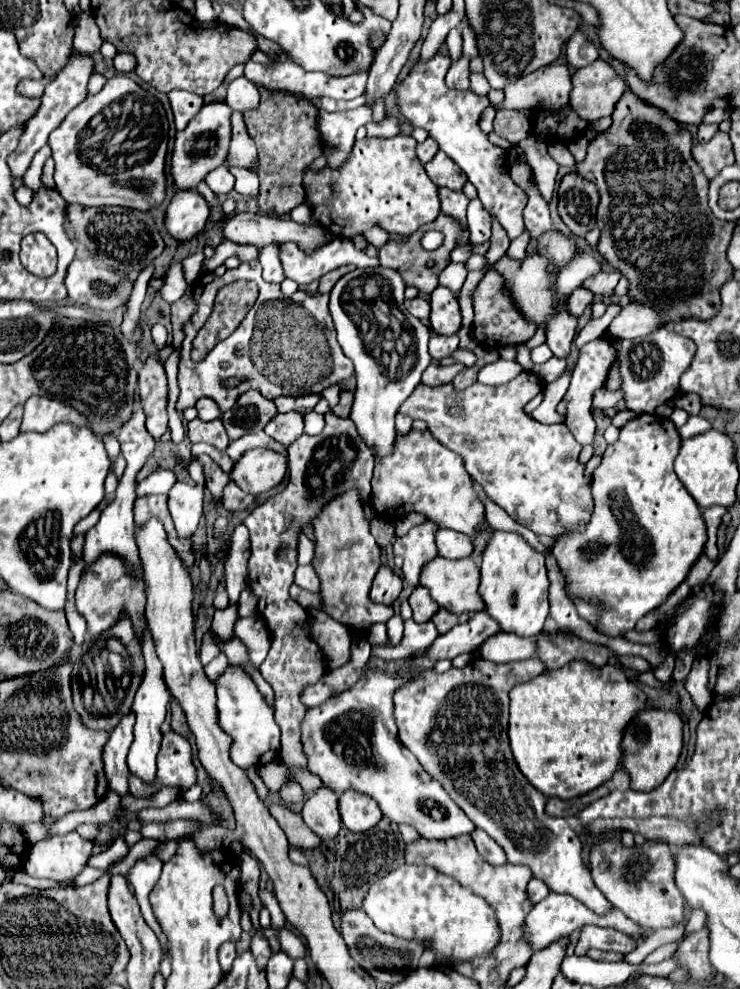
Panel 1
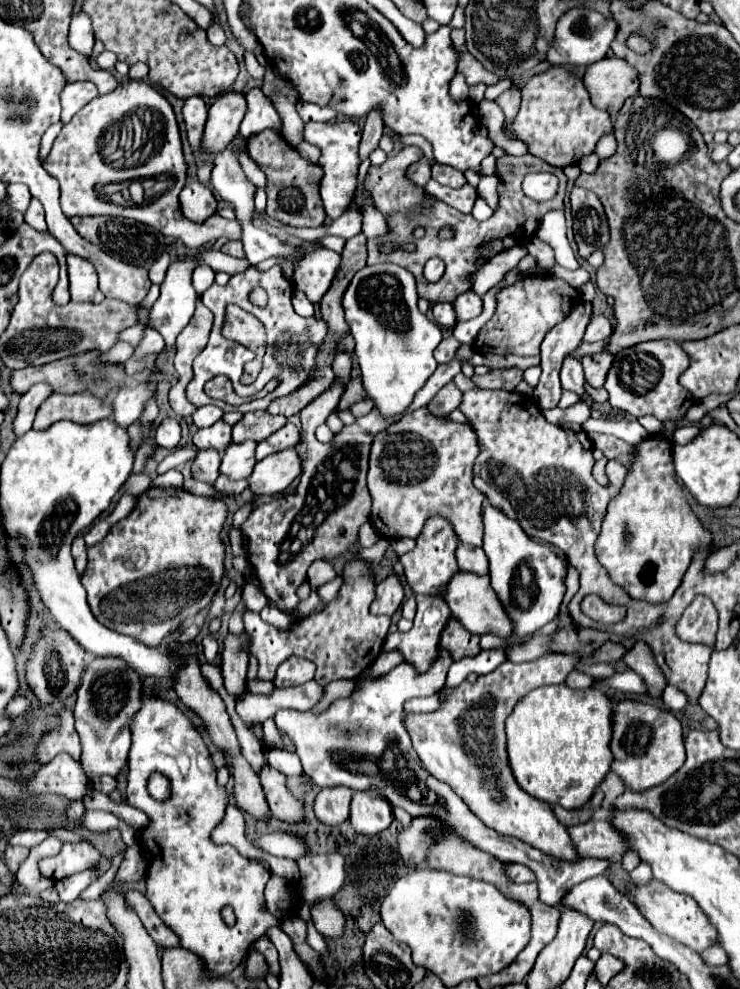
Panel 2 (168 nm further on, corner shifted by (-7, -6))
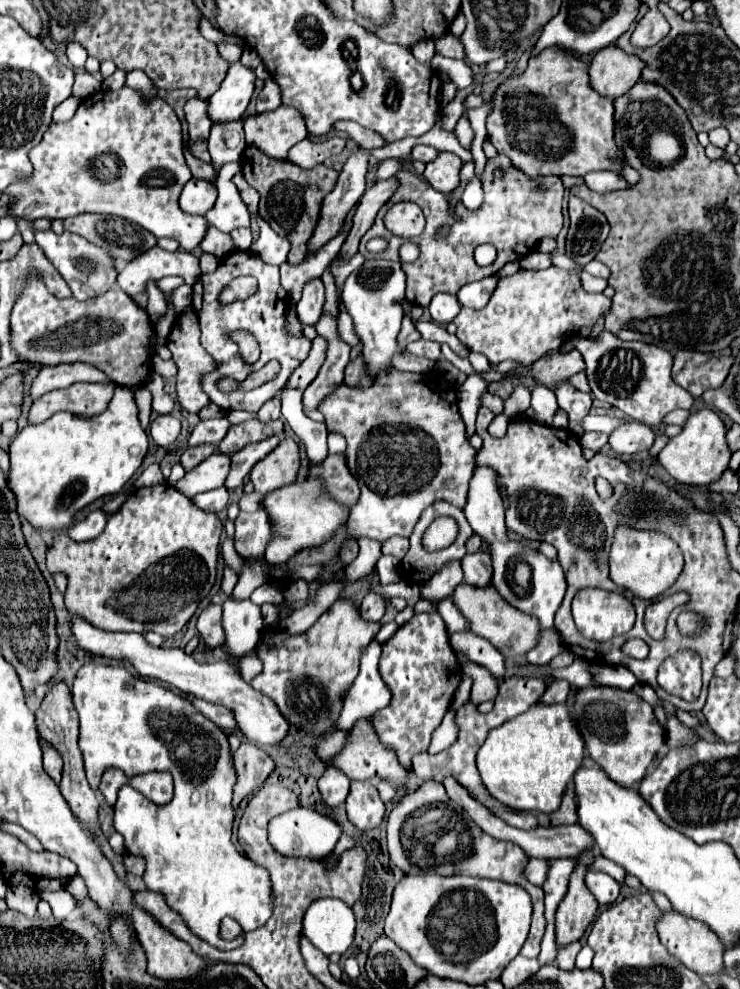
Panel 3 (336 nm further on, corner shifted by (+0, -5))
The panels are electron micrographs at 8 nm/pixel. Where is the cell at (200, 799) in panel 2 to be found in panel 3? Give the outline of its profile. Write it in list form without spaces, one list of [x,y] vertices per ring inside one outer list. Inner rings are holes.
[[[82,666],[76,674],[72,696],[76,696],[76,710],[80,718],[80,750],[84,769],[93,789],[98,788],[108,766],[122,768],[128,778],[152,770],[166,770],[174,776],[174,798],[164,806],[154,806],[130,786],[120,788],[118,800],[114,804],[114,828],[124,836],[126,850],[146,860],[146,888],[162,894],[166,904],[176,914],[180,914],[192,934],[196,934],[200,940],[218,950],[232,950],[234,946],[240,946],[244,942],[244,936],[238,936],[232,942],[222,940],[220,920],[224,916],[232,916],[242,926],[242,934],[246,934],[266,924],[272,914],[272,900],[268,872],[246,856],[238,854],[232,844],[234,812],[230,802],[232,788],[236,784],[236,772],[230,758],[228,736],[222,734],[214,722],[194,710],[186,698],[162,688],[160,684],[130,674],[124,666]]]

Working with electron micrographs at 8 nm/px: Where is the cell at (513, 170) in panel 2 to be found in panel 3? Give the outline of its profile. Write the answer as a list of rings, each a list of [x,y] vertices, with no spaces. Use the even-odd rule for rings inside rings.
[[[498,154],[496,158],[486,162],[486,170],[482,174],[482,184],[484,184],[484,204],[480,210],[470,212],[466,210],[462,204],[458,204],[454,208],[454,212],[448,206],[448,198],[442,192],[436,192],[430,184],[422,182],[420,178],[412,176],[410,172],[400,170],[396,174],[396,178],[400,180],[400,188],[396,190],[396,194],[380,208],[372,228],[362,236],[360,240],[360,254],[364,256],[366,250],[366,242],[372,236],[382,236],[388,240],[388,248],[384,252],[380,252],[374,258],[384,258],[384,260],[398,260],[398,248],[406,242],[404,238],[392,234],[390,230],[386,230],[384,226],[384,214],[396,204],[396,202],[404,202],[410,200],[414,204],[418,204],[424,212],[426,218],[426,228],[420,236],[412,238],[412,242],[416,242],[420,246],[420,258],[412,264],[402,264],[402,270],[406,272],[408,278],[408,294],[406,300],[410,304],[418,304],[418,306],[428,306],[434,294],[456,294],[464,284],[468,282],[476,282],[482,280],[486,276],[492,276],[496,270],[500,270],[506,262],[522,258],[526,254],[530,254],[538,240],[544,236],[558,236],[560,228],[562,228],[562,194],[564,194],[564,186],[562,180],[556,176],[546,176],[544,182],[538,182],[536,178],[528,178],[526,174],[520,174],[520,170],[516,170],[508,158],[504,158],[502,154]],[[494,168],[502,168],[506,174],[504,178],[496,178],[492,172]],[[536,184],[546,184],[548,190],[546,194],[534,194],[534,186]],[[438,226],[450,226],[450,234],[446,238],[434,238],[434,232]],[[480,244],[492,244],[498,252],[496,260],[490,266],[478,266],[474,260],[474,250]]]

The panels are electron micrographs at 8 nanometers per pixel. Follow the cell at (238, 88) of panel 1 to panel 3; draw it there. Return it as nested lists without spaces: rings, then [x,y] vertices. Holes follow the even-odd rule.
[[[278,106],[270,112],[250,114],[244,118],[246,142],[264,150],[272,158],[286,160],[288,150],[308,136],[304,118],[292,106]]]

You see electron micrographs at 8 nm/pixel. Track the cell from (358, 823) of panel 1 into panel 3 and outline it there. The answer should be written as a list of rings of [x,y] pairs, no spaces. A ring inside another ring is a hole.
[[[352,782],[350,794],[346,798],[346,812],[348,820],[360,830],[372,830],[380,826],[386,806],[380,800],[374,782]]]

